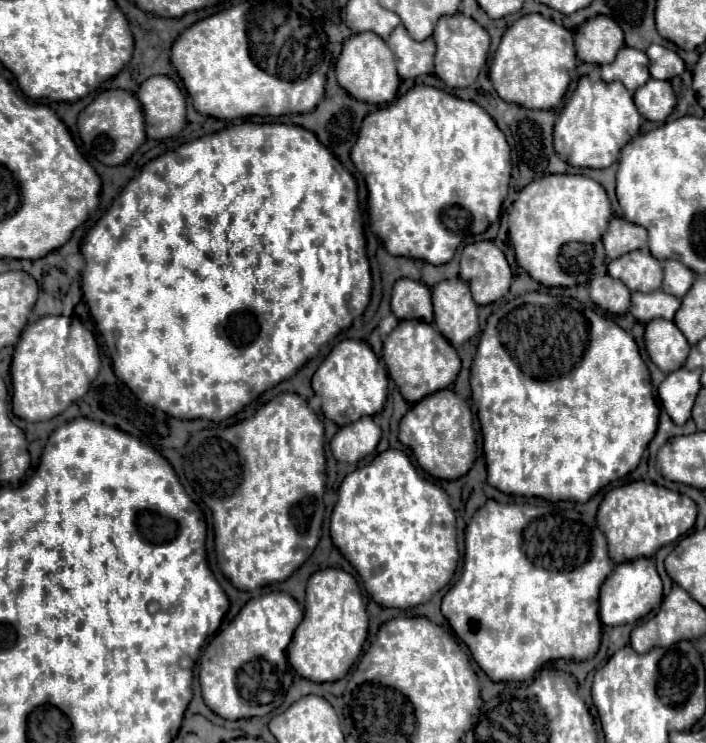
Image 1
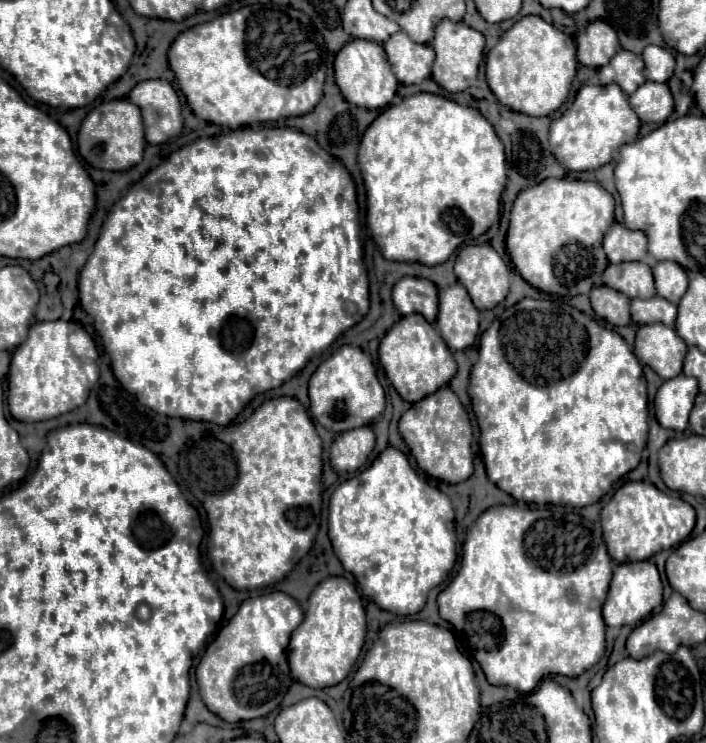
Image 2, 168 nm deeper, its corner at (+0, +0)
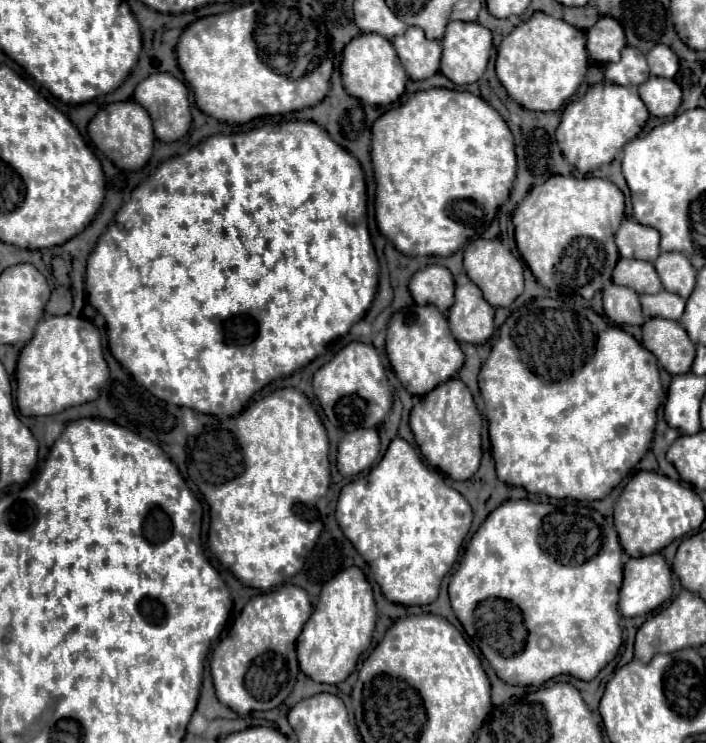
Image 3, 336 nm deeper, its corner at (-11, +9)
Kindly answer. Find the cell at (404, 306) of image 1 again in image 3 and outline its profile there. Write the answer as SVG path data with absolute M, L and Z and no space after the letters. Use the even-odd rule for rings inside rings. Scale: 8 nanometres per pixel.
M429 265L417 271L409 283L411 295L417 305L435 305L441 313L453 305L453 275L443 265Z

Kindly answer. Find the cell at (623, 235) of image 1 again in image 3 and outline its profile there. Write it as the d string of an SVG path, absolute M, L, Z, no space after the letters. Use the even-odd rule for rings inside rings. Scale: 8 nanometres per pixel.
M625 219L615 233L615 243L621 257L653 263L659 257L659 231L639 225L635 219Z

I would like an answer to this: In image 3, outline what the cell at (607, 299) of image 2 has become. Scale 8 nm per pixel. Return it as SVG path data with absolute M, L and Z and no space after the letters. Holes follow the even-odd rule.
M607 285L603 289L603 309L605 315L617 325L643 325L643 313L639 305L639 295L633 289Z

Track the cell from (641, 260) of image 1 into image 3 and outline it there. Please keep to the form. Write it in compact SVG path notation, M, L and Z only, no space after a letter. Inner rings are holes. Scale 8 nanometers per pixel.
M619 259L613 269L613 283L629 287L637 293L659 293L663 289L655 267L637 259Z

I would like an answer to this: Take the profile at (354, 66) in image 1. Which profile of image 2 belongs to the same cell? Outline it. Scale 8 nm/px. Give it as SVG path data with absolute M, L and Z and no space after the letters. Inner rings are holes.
M354 38L350 40L338 54L334 60L334 76L336 76L336 84L340 88L340 92L344 94L344 98L354 104L354 106L362 106L362 108L384 108L392 102L396 88L398 88L398 80L392 74L390 62L384 54L382 44L378 42L370 42L370 40L360 40Z

